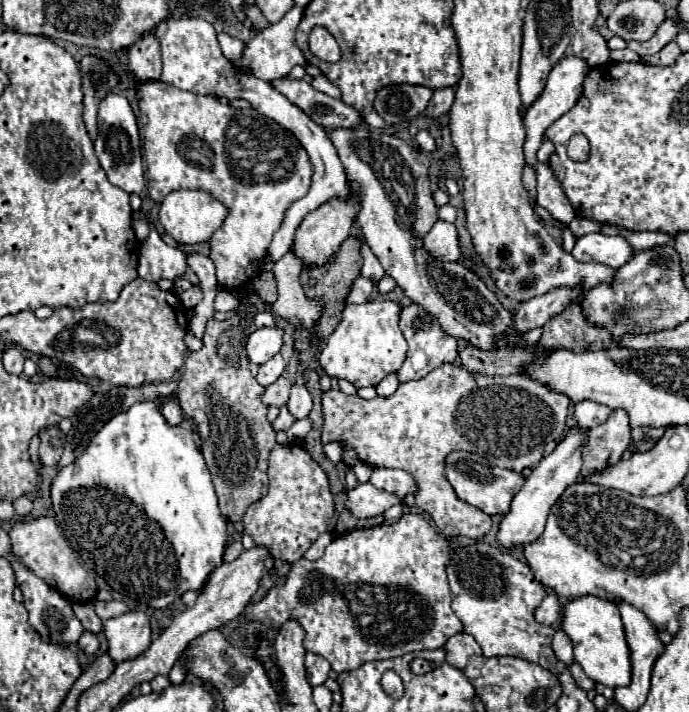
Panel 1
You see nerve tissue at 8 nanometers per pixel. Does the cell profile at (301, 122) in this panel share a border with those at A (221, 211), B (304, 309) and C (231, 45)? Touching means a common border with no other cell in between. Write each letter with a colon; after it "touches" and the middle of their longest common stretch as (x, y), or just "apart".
A: apart
B: touches (282, 256)
C: touches (221, 49)

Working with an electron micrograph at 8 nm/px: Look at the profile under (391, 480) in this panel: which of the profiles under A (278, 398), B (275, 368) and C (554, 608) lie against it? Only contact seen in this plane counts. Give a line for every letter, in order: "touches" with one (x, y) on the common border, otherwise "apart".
A: apart
B: apart
C: apart

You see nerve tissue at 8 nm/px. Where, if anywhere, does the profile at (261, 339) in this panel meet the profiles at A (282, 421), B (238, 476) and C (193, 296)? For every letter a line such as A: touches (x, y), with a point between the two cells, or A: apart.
A: apart
B: touches (245, 350)
C: apart

